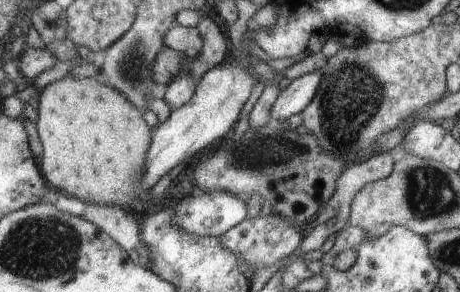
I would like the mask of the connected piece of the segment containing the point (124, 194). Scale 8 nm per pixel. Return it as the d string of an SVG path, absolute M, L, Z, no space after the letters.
M71 73L51 82L40 91L40 95L36 125L43 156L39 166L46 176L47 185L96 206L129 206L134 200L139 200L139 174L143 173L151 145L151 128L145 124L141 110L135 108L121 91L98 78L79 78Z

